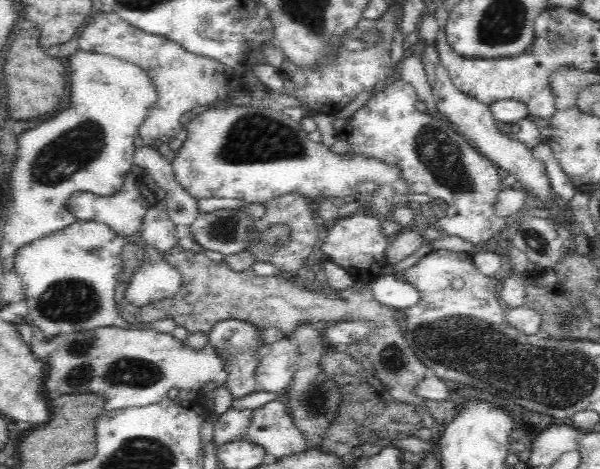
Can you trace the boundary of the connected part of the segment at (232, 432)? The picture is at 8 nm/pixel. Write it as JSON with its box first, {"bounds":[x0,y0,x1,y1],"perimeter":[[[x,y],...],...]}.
{"bounds":[213,408,253,447],"perimeter":[[[234,408],[221,412],[214,424],[213,445],[221,447],[229,442],[246,439],[251,424],[253,424],[253,410]]]}

